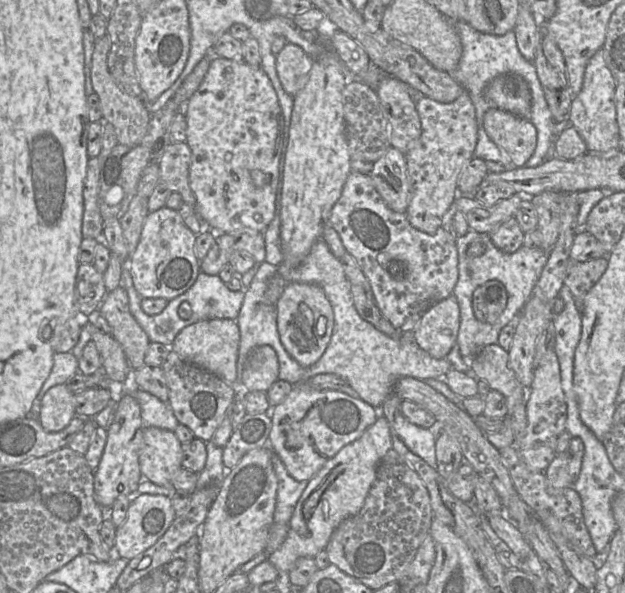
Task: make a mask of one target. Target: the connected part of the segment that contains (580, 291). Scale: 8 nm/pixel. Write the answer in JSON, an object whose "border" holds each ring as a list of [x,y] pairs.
{"border":[[[607,257],[586,262],[568,259],[564,285],[570,289],[574,302],[580,312],[583,309],[588,292],[606,271],[607,265]]]}

